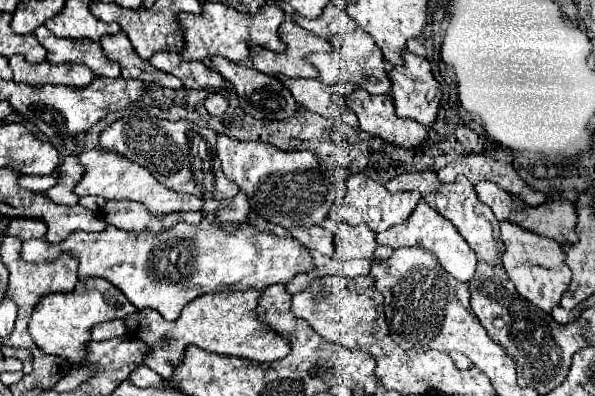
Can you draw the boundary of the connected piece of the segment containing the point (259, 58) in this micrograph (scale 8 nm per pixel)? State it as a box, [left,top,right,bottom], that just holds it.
[250,19,334,79]

